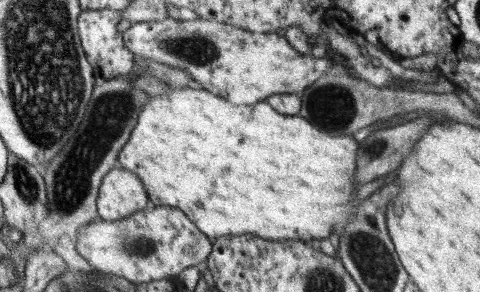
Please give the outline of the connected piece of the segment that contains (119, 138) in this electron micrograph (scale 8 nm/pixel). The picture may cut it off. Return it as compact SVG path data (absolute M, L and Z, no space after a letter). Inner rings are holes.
M136 59L136 65L128 75L116 77L116 79L102 79L98 77L94 81L92 97L86 107L86 113L80 121L80 131L84 135L74 135L70 139L70 145L74 147L64 147L58 157L50 161L50 165L42 167L40 173L46 181L46 197L50 203L50 213L44 221L38 223L40 237L44 237L50 253L58 255L68 269L88 273L90 267L82 255L78 255L78 231L84 225L90 225L92 221L98 219L98 193L104 177L118 167L118 153L130 141L132 129L138 125L138 109L142 109L150 95L146 95L140 89L132 87L132 77L148 73L146 71L148 59Z

